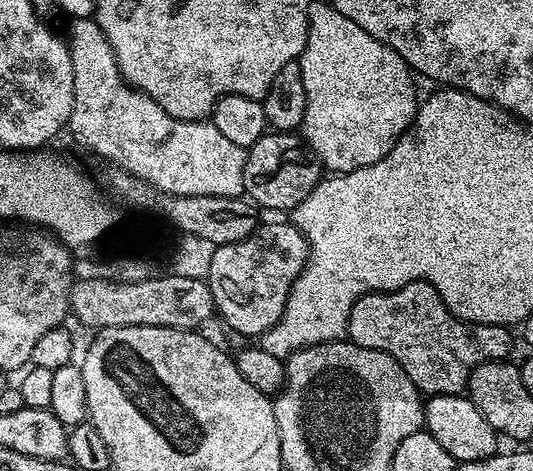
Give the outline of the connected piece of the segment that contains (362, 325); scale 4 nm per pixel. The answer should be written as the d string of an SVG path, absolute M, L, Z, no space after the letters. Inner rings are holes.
M410 282L399 290L358 298L346 325L346 334L358 346L388 352L426 396L462 394L471 372L480 364L511 357L511 331L507 327L461 322L442 303L436 288L427 282Z

